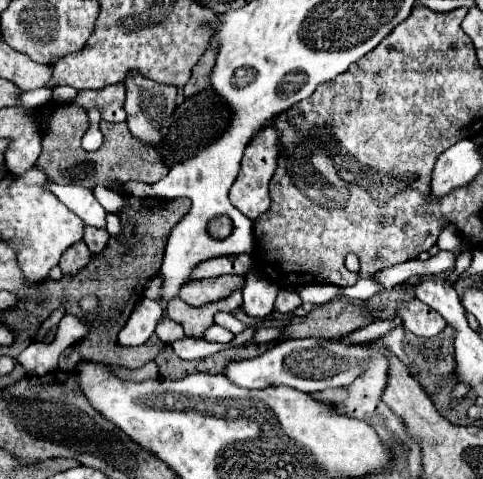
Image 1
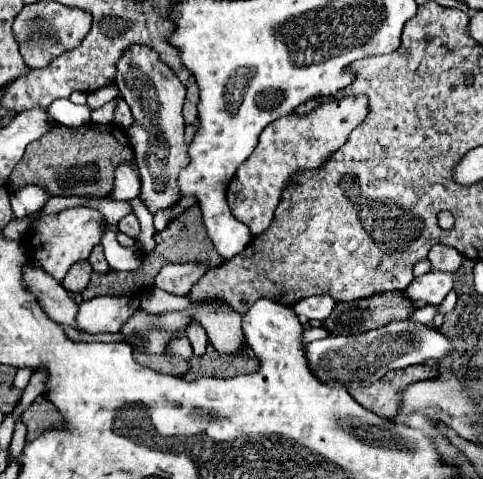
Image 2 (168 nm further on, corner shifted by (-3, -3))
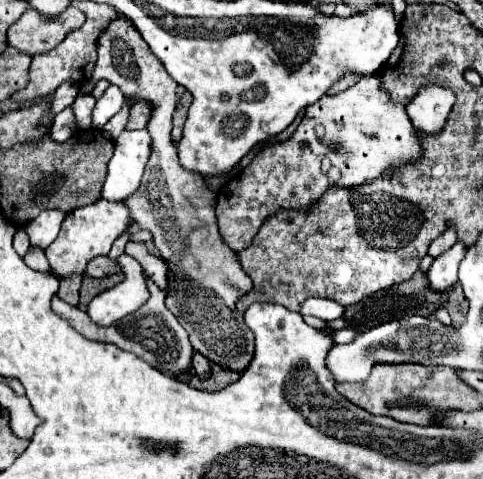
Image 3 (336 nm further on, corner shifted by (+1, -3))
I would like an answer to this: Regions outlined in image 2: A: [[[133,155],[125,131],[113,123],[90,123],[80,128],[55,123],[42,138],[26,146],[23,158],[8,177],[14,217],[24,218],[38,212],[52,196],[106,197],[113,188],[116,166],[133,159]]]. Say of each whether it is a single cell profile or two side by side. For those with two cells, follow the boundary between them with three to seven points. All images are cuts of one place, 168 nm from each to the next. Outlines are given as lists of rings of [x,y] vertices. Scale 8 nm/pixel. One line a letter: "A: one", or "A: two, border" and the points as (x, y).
A: two, border (10, 192), (20, 189), (24, 185), (32, 184), (41, 186), (51, 196)

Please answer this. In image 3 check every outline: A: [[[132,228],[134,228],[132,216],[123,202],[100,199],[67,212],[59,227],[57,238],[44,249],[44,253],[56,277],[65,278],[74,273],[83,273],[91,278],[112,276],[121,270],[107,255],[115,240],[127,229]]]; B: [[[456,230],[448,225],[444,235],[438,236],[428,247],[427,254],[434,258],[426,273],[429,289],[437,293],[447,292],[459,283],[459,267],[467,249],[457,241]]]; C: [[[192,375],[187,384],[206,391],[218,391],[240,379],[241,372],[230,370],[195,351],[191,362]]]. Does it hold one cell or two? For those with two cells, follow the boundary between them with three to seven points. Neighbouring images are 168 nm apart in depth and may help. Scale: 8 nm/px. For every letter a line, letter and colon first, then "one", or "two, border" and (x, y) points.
A: two, border (106, 255), (96, 255), (86, 265), (84, 273)
B: two, border (457, 241), (445, 250), (434, 259)
C: two, border (211, 363), (209, 365), (209, 373), (206, 376), (201, 377), (197, 373), (192, 373)

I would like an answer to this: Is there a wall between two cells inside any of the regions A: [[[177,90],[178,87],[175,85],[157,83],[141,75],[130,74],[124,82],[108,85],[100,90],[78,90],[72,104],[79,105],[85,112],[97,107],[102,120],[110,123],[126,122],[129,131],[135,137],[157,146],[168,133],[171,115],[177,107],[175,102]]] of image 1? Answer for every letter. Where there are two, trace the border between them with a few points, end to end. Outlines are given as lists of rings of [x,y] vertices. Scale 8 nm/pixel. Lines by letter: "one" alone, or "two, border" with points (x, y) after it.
A: two, border (124, 81), (125, 98), (123, 109), (126, 121)

